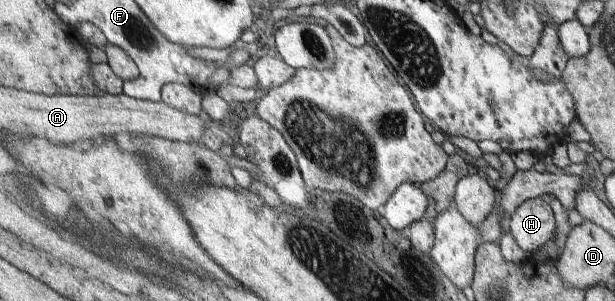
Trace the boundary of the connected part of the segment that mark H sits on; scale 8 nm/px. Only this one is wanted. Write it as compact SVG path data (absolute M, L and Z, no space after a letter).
M540 196L529 198L507 218L506 231L522 251L532 253L546 244L555 231L552 209Z

